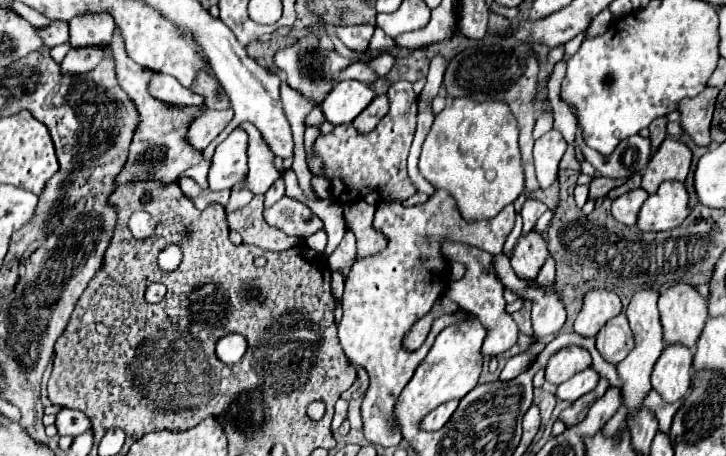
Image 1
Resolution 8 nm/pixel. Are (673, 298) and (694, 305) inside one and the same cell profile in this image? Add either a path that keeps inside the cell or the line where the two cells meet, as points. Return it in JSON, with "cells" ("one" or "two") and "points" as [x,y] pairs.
{"cells":"one","points":[[682,300]]}

